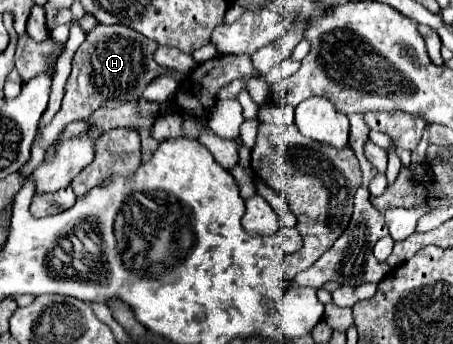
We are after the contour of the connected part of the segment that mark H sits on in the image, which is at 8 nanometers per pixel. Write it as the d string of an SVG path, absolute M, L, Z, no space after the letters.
M96 24L86 34L86 40L80 44L80 48L74 54L72 74L66 82L66 94L62 100L62 108L58 110L58 114L52 118L50 124L40 128L38 138L32 146L32 156L30 156L28 164L24 164L24 168L20 168L20 174L30 176L38 168L38 164L44 160L46 148L58 140L58 136L64 132L64 128L70 122L84 120L88 114L92 114L100 106L114 108L114 106L126 104L128 100L138 100L142 96L144 88L156 76L166 72L166 68L158 66L152 58L156 48L158 48L158 44L154 40L138 34L136 30L132 30L128 26Z

